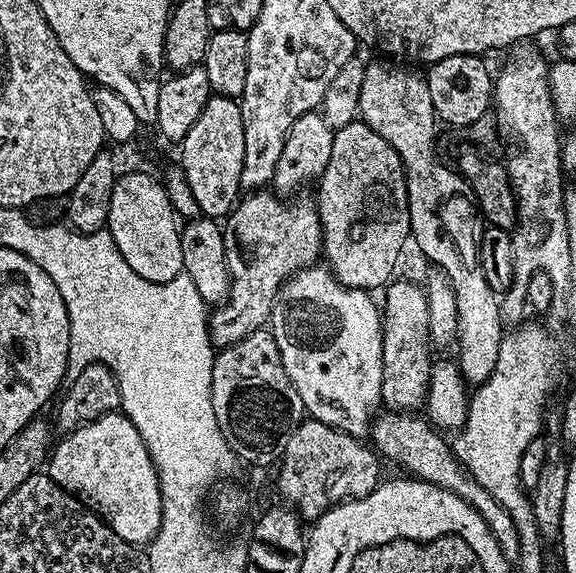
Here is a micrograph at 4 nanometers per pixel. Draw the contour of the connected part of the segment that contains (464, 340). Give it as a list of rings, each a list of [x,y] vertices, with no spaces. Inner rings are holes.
[[[383,61],[387,63],[367,63],[365,71],[365,81],[361,85],[361,101],[359,102],[359,119],[369,125],[369,129],[373,129],[373,133],[377,133],[381,137],[385,137],[385,141],[389,141],[389,145],[393,145],[393,149],[403,159],[403,169],[407,173],[407,204],[409,205],[409,217],[411,218],[411,239],[413,243],[419,246],[419,251],[423,255],[428,255],[432,259],[434,266],[438,270],[444,271],[447,278],[451,280],[453,285],[453,293],[457,297],[458,317],[459,317],[459,337],[457,340],[457,348],[459,347],[459,357],[457,356],[457,364],[459,371],[463,375],[463,379],[467,385],[478,385],[485,383],[488,377],[493,373],[493,369],[497,365],[497,353],[501,349],[501,341],[505,334],[505,322],[502,317],[502,309],[500,307],[500,296],[490,287],[486,280],[485,273],[482,271],[482,261],[479,260],[480,252],[480,235],[481,235],[481,212],[471,194],[471,184],[459,174],[458,170],[446,167],[441,160],[435,156],[435,127],[437,128],[437,120],[435,110],[433,109],[433,100],[429,98],[429,85],[426,78],[422,74],[414,75],[410,71],[410,66],[400,65],[395,61]]]

